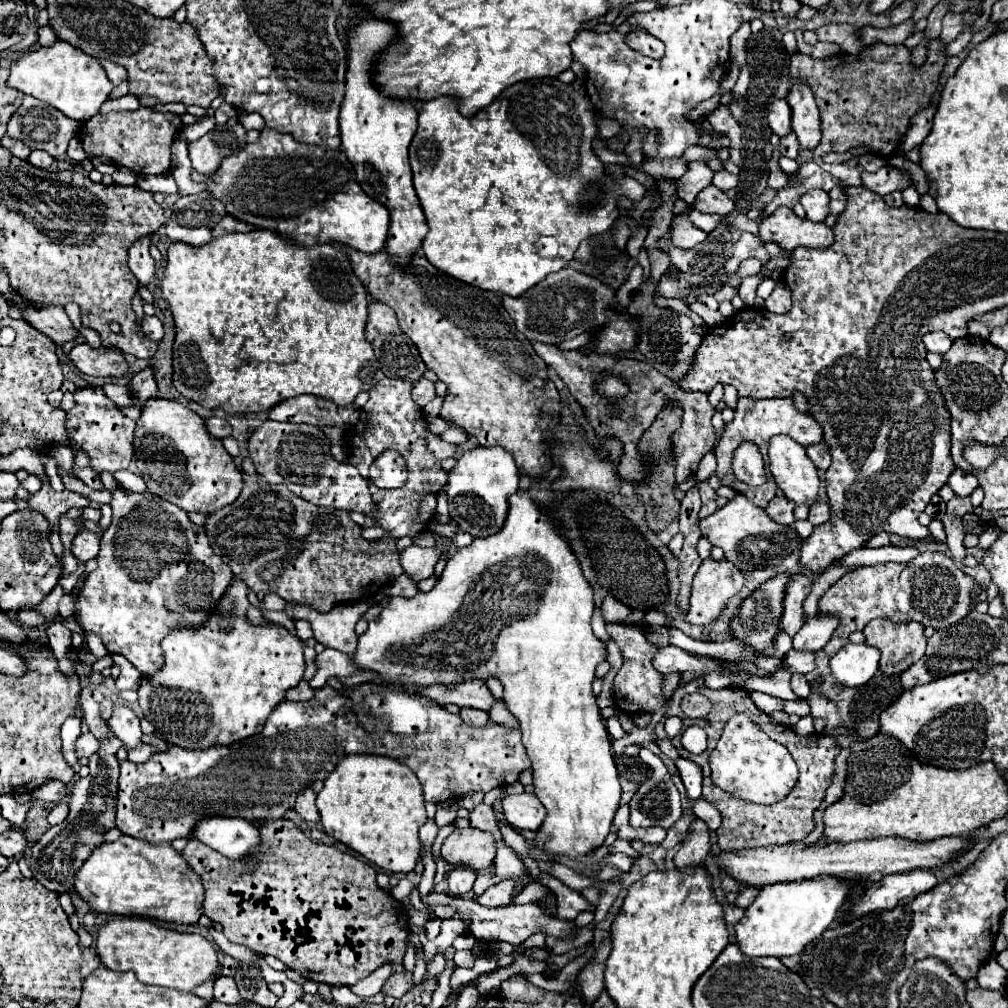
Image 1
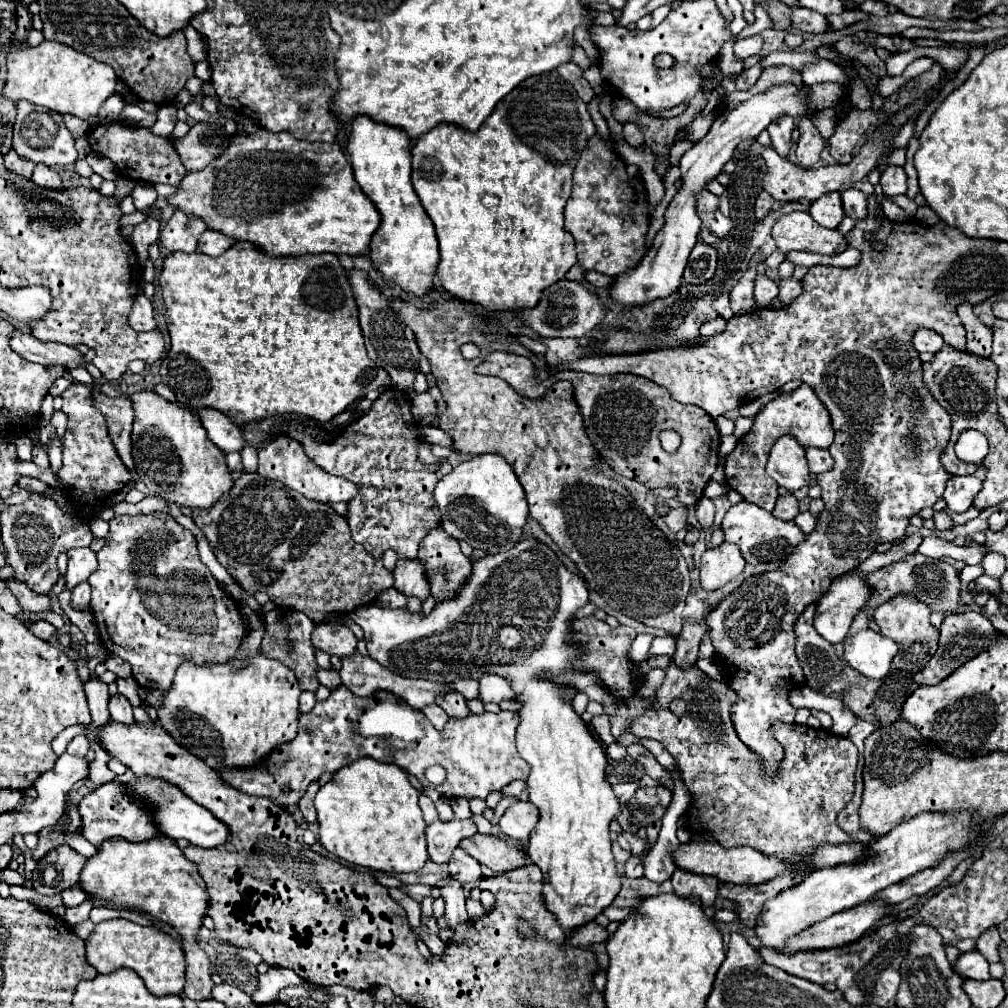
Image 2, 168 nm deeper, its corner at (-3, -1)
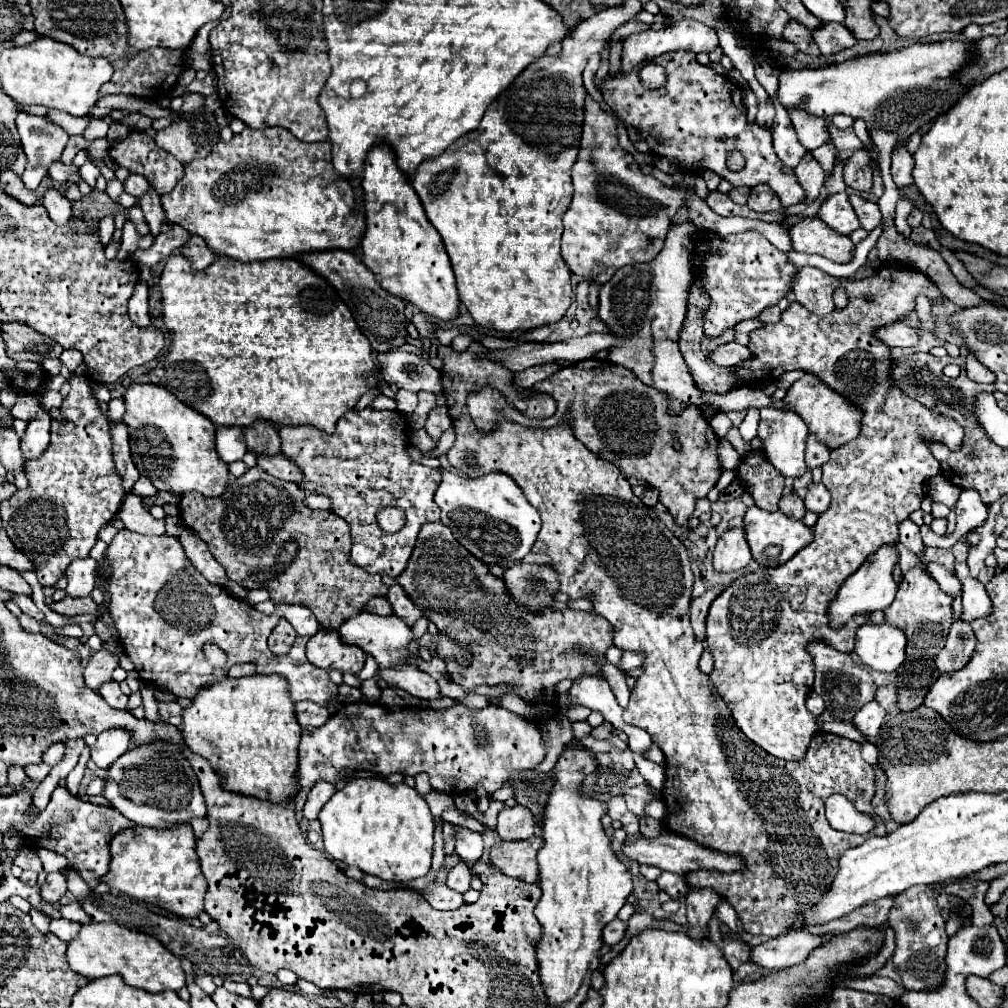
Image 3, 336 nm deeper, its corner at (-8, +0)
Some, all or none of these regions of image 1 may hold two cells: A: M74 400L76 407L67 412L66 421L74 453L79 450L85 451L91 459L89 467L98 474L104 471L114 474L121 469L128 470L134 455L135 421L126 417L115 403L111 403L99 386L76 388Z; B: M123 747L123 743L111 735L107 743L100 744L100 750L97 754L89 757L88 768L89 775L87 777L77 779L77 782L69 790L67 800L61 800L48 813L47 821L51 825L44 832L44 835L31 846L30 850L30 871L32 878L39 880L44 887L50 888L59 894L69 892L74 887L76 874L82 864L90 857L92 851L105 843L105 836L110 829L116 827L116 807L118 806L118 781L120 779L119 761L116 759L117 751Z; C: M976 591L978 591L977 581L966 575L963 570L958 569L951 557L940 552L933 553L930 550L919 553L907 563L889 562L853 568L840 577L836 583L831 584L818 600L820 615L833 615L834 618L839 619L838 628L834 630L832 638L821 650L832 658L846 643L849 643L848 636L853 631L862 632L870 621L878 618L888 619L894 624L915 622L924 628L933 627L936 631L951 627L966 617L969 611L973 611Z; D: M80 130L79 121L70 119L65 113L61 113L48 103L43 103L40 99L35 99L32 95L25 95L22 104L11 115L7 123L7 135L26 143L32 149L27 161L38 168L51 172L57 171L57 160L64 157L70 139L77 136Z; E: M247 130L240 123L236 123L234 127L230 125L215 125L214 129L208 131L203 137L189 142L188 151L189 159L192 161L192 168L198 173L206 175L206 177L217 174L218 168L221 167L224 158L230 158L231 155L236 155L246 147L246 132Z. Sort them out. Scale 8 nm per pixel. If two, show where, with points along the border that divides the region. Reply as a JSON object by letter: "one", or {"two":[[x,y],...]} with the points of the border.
{"A":"one","B":{"two":[[67,800],[67,817],[51,826]]},"C":"one","D":{"two":[[32,150],[34,148],[46,150],[56,160]]},"E":"one"}

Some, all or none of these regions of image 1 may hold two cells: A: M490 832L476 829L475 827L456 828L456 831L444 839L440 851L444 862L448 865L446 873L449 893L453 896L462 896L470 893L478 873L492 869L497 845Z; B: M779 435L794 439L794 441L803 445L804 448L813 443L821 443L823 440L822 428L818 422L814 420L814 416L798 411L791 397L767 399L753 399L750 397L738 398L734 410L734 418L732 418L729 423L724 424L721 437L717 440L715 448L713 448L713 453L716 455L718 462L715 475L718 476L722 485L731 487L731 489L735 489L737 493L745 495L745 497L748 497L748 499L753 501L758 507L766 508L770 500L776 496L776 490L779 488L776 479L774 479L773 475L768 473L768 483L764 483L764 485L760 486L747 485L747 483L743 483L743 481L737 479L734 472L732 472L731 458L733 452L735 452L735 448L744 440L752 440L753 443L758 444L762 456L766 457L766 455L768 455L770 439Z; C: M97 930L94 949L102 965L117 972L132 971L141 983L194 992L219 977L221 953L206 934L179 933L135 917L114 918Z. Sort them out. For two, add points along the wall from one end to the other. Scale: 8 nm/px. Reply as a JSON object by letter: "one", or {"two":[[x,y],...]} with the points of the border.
{"A":{"two":[[448,867],[463,864],[469,866],[477,873]]},"B":"one","C":"one"}

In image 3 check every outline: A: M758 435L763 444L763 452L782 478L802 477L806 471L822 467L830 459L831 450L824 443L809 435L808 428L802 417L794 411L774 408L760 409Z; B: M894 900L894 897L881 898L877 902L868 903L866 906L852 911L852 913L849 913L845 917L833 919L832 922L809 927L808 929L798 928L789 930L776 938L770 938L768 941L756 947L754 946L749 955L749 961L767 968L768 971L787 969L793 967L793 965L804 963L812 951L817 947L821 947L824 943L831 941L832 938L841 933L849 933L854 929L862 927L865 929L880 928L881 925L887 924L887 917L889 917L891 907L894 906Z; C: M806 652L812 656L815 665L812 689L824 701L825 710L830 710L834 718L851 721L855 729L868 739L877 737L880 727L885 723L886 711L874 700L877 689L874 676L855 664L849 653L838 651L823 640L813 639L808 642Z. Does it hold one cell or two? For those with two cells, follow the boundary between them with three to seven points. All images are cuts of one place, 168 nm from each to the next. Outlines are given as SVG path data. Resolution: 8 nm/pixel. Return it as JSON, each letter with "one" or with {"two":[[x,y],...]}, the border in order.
{"A":{"two":[[809,435],[804,445],[804,462],[808,468]]},"B":{"two":[[808,928],[816,934],[832,932],[835,935]]},"C":{"two":[[873,700],[866,702],[852,716],[851,720]]}}

